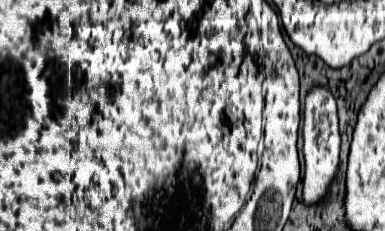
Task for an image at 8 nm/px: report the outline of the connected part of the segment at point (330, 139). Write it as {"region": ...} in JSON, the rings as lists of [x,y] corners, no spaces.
{"region":[[[315,87],[305,97],[305,119],[303,119],[303,155],[305,155],[303,199],[305,203],[317,203],[327,193],[339,165],[339,145],[341,145],[341,135],[337,127],[335,99],[327,89]]]}

